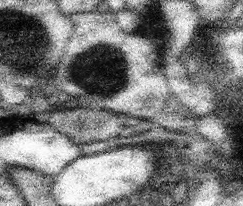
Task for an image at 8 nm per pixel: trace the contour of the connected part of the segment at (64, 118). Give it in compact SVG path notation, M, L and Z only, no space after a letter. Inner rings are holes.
M81 105L52 111L48 122L82 147L91 146L94 141L118 137L126 125L121 113Z

